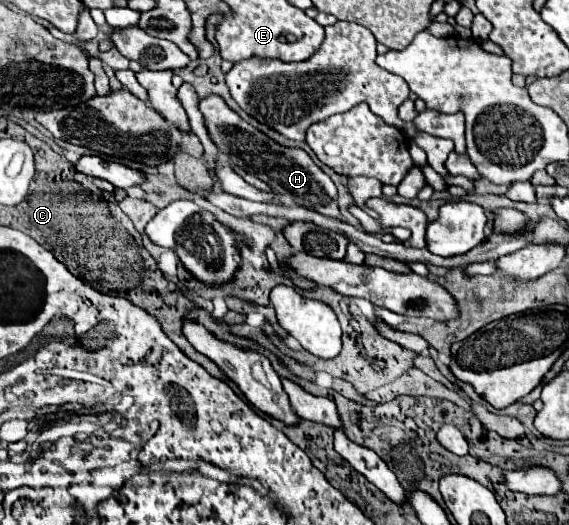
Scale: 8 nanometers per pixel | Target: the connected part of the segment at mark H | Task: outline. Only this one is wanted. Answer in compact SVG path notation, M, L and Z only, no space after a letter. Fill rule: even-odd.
M208 96L200 100L200 110L206 118L206 128L214 144L222 154L230 158L236 166L246 170L248 174L258 176L264 180L272 190L276 190L284 200L292 200L290 204L314 210L318 214L324 214L328 218L340 220L340 208L338 208L338 192L334 182L312 162L312 158L300 150L300 148L284 148L264 136L260 130L244 122L236 112L232 112L226 102L220 96Z

